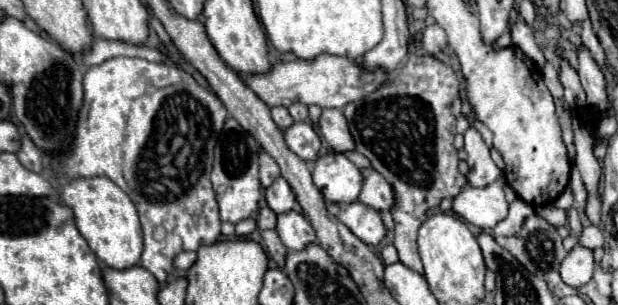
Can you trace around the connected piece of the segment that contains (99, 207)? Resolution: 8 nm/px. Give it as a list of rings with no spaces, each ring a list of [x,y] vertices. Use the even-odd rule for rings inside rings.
[[[108,177],[74,179],[62,189],[62,201],[74,213],[76,227],[94,255],[108,267],[134,267],[142,255],[142,227],[136,205]]]

